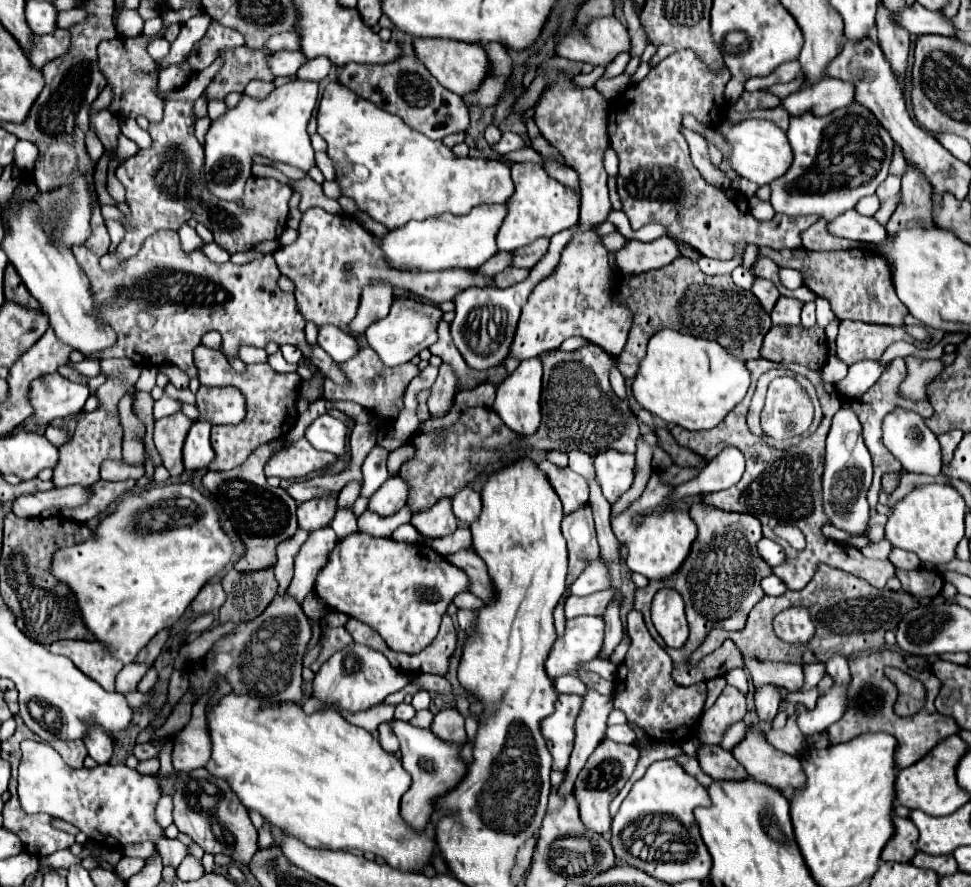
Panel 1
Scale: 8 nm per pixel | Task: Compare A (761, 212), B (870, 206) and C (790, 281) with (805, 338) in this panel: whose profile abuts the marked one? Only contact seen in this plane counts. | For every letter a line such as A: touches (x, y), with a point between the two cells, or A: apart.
A: apart
B: apart
C: apart

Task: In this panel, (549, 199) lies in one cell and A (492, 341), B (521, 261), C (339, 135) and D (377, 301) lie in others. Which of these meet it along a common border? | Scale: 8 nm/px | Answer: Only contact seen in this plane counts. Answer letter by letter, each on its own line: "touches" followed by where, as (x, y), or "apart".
A: touches (563, 230)
B: touches (531, 242)
C: touches (512, 182)
D: apart

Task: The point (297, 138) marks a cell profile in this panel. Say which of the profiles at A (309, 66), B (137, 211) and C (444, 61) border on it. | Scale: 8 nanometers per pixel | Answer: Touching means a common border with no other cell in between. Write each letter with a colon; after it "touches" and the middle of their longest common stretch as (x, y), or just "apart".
A: touches (307, 79)
B: touches (205, 180)
C: apart

